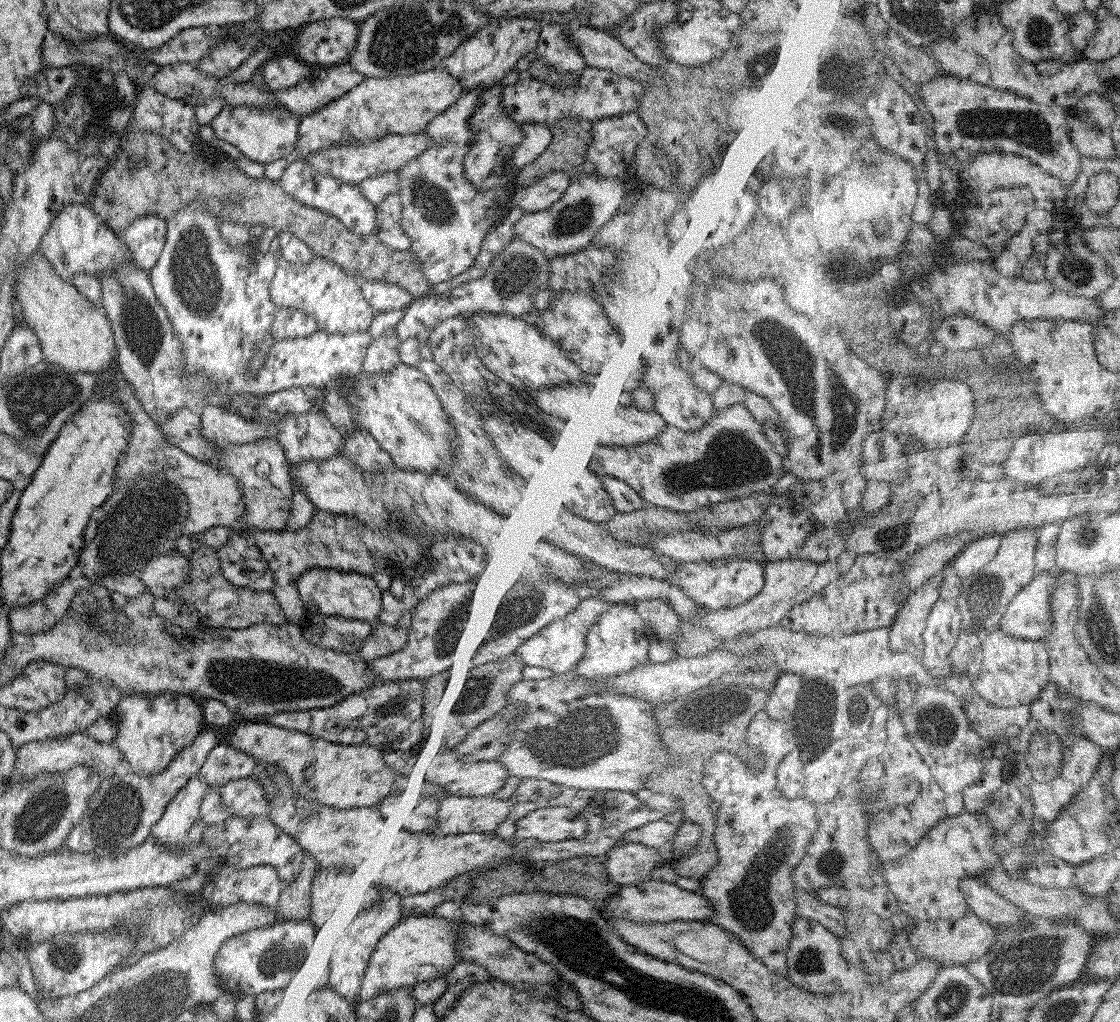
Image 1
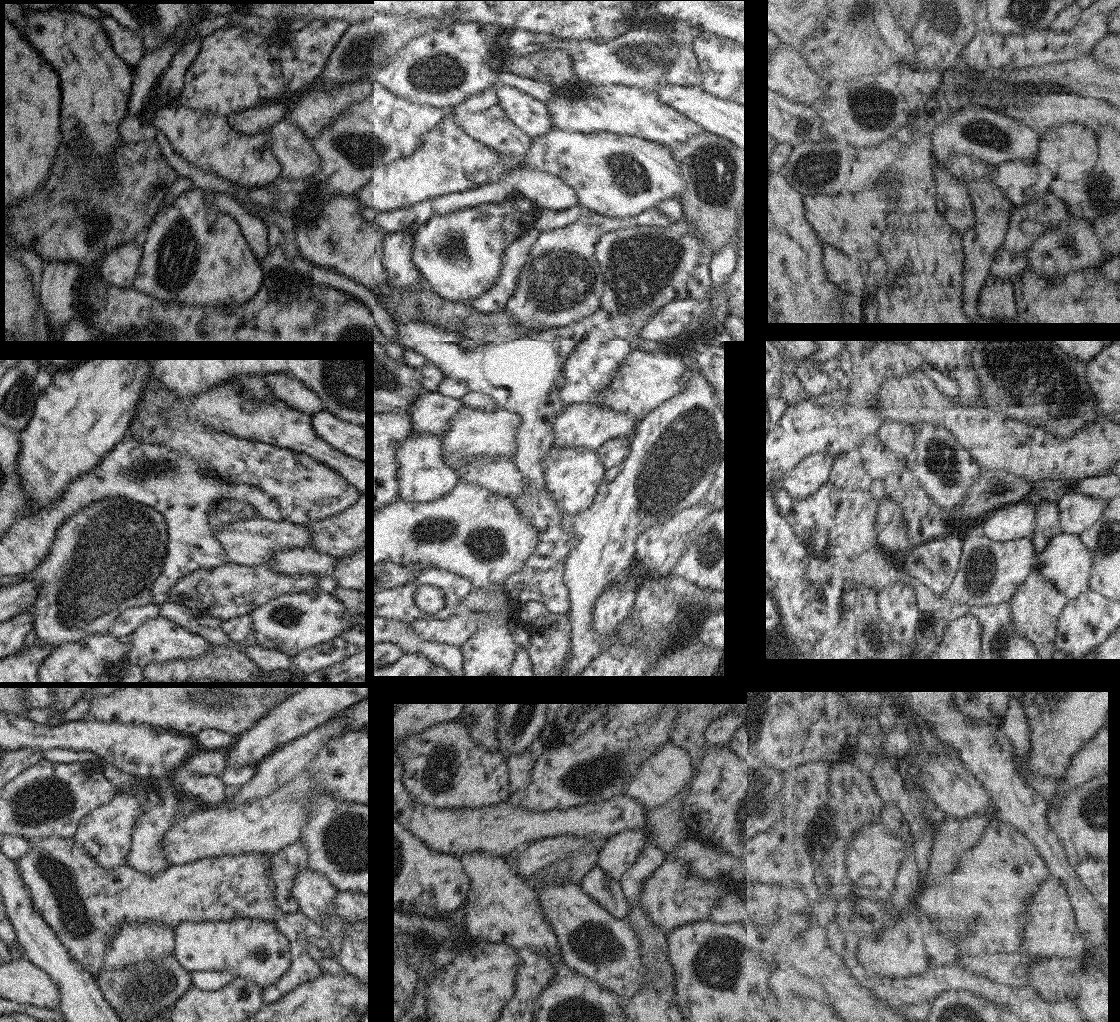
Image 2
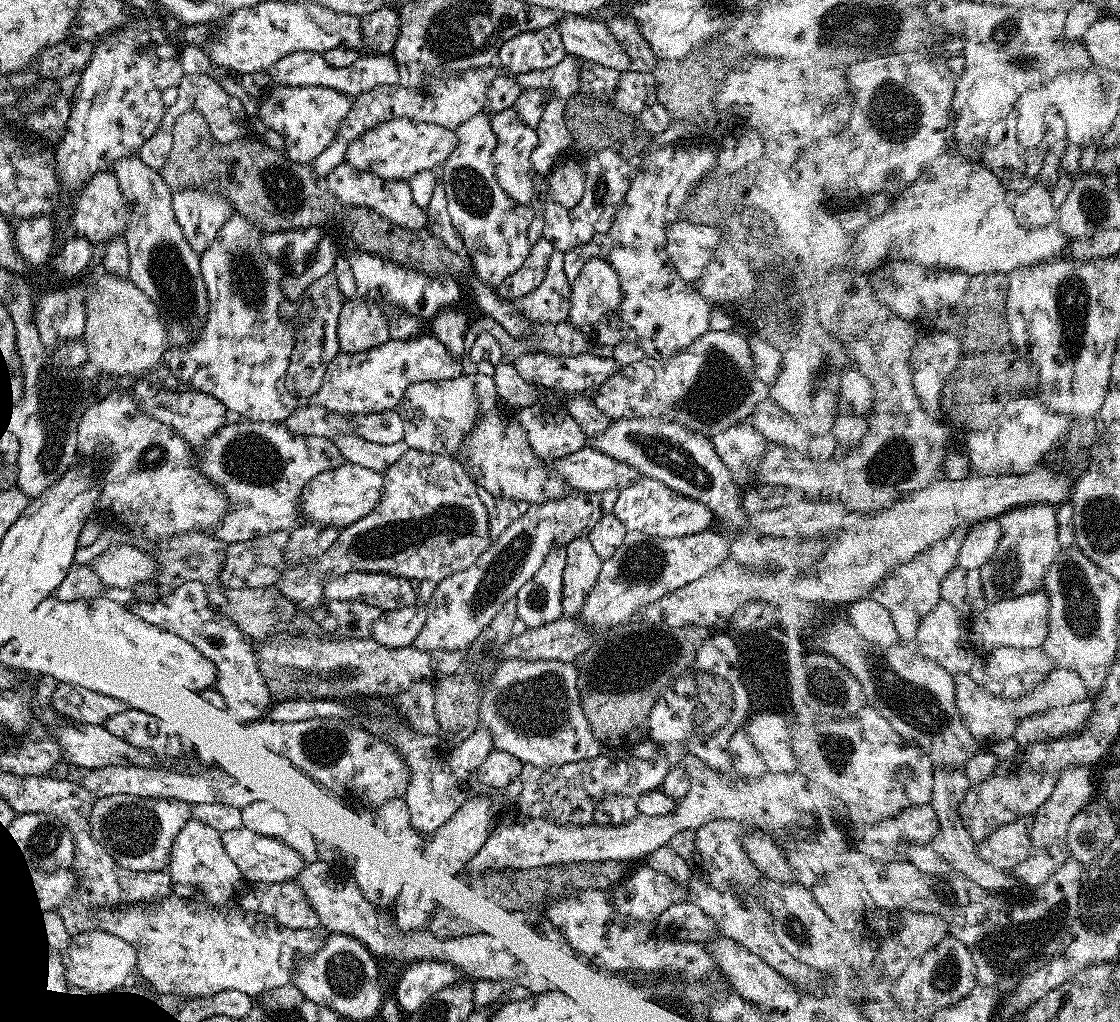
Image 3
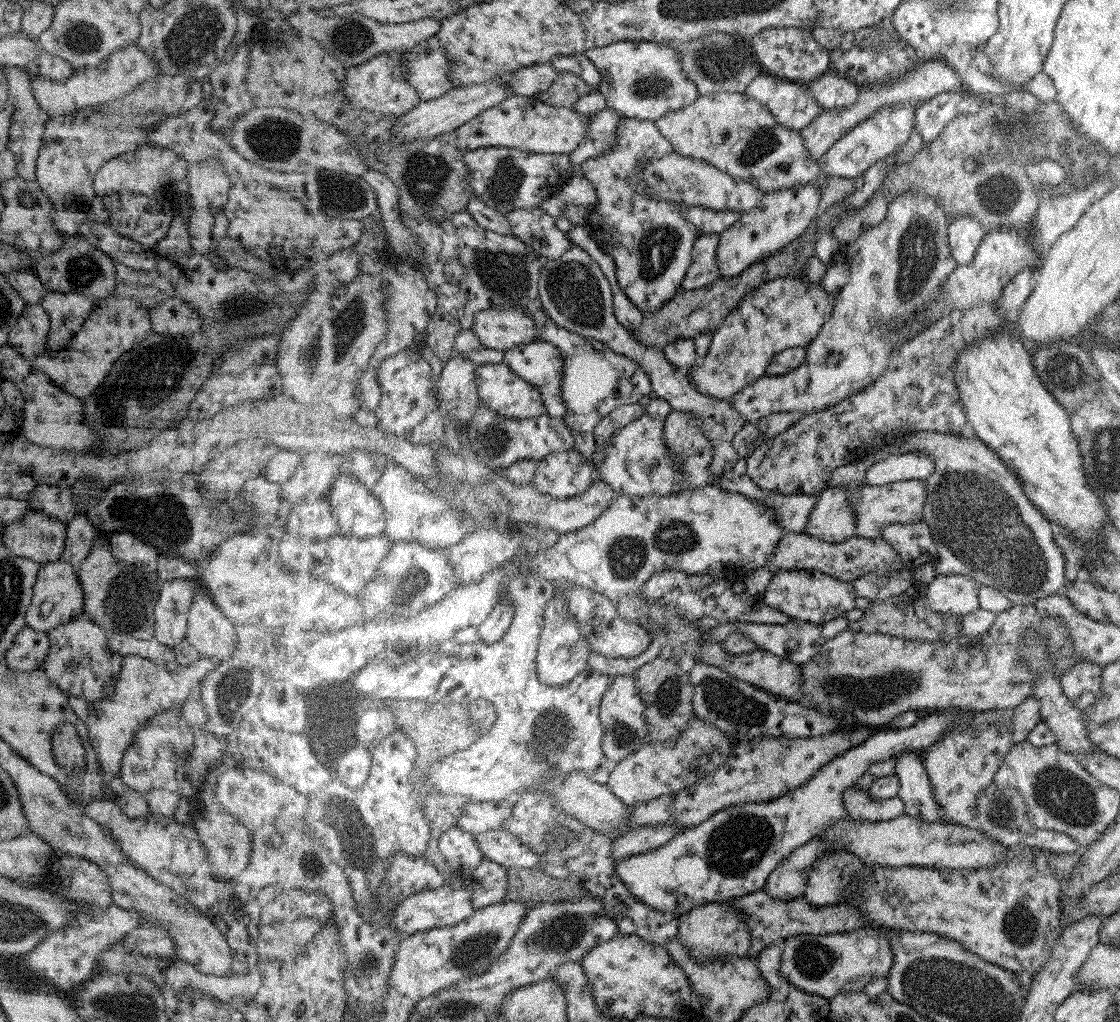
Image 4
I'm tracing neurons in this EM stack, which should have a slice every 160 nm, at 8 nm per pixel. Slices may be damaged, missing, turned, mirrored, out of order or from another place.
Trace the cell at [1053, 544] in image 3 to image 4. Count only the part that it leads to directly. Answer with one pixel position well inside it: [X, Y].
[120, 597]

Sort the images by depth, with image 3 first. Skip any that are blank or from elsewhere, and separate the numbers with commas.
3, 1, 4, 2

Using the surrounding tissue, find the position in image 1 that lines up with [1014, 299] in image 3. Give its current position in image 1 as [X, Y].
[1017, 353]

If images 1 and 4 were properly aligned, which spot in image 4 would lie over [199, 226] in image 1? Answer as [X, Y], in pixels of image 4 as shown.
[901, 230]

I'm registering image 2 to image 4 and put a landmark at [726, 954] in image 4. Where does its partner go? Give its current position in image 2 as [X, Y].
[357, 952]

